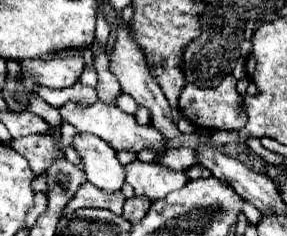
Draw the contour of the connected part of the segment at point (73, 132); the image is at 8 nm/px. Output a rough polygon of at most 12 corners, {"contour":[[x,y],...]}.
{"contour":[[62,123],[62,145],[70,147],[80,131],[74,125]]}

